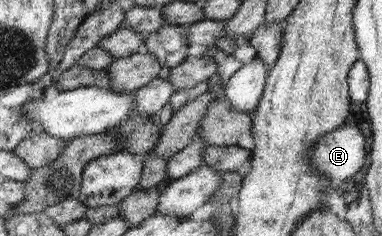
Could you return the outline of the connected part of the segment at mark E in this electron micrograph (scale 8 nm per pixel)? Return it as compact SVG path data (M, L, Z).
M353 126L332 130L317 142L311 161L331 181L349 181L365 164L365 136Z

